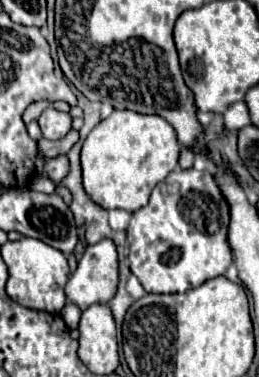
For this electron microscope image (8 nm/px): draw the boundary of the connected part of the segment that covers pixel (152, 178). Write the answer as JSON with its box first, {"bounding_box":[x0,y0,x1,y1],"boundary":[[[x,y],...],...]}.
{"bounding_box":[83,110,179,212],"boundary":[[[115,110],[109,118],[101,120],[83,142],[83,188],[89,198],[105,210],[123,208],[127,212],[135,212],[147,206],[153,186],[165,180],[165,176],[177,166],[177,160],[179,140],[165,118],[131,110]]]}

